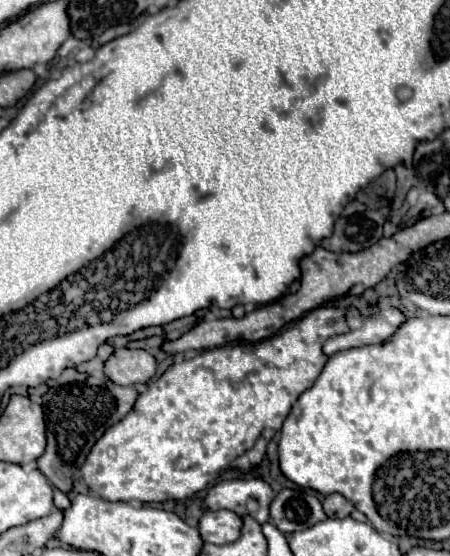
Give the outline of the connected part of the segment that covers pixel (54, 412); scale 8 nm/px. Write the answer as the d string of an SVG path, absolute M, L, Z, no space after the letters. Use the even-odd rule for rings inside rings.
M89 376L83 382L49 388L43 396L45 424L47 424L47 448L37 458L37 468L49 478L49 482L63 494L73 490L73 476L85 462L93 444L105 434L107 428L117 424L135 404L135 388L125 388L111 382L107 376Z

